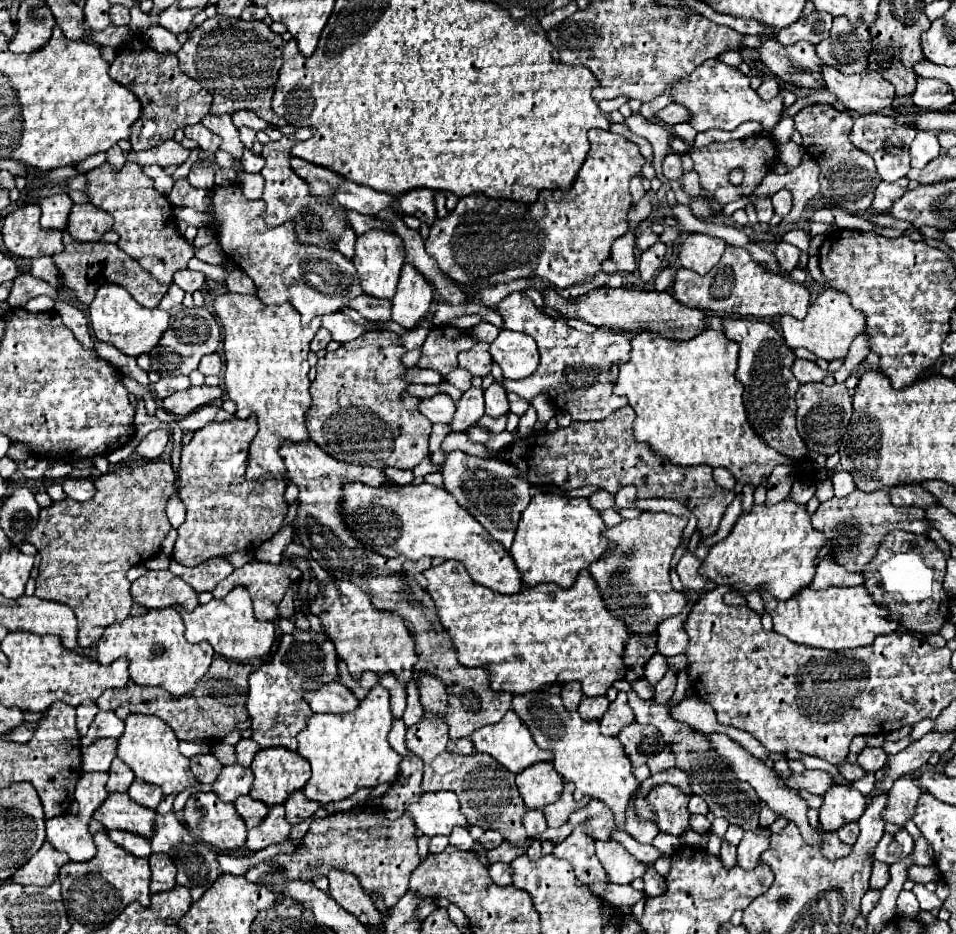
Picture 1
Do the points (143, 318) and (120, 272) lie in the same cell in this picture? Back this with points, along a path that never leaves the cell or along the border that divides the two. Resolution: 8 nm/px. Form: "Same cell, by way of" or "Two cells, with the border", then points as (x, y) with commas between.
Two cells, with the border (87, 309), (93, 302), (97, 289), (103, 283), (116, 283), (118, 286), (124, 287), (139, 305), (149, 309), (158, 308)

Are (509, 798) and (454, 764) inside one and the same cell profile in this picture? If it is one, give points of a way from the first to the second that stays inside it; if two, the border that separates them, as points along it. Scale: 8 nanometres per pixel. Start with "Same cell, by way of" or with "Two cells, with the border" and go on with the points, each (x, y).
Same cell, by way of (468, 767)

